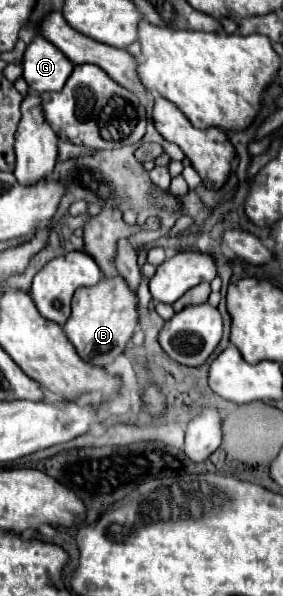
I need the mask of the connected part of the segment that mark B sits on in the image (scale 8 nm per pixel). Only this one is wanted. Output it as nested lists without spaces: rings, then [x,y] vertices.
[[[117,275],[117,277],[103,277],[99,285],[77,289],[77,293],[73,295],[71,317],[67,319],[63,329],[83,361],[107,367],[109,363],[115,361],[119,353],[123,353],[125,345],[129,343],[135,331],[137,321],[139,321],[137,295],[127,285],[127,281]]]

